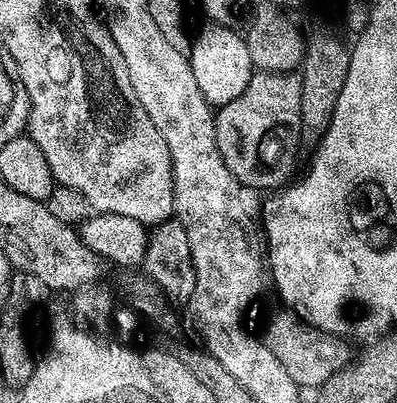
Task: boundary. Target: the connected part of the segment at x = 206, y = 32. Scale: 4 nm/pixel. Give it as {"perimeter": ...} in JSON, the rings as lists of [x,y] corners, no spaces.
{"perimeter":[[[212,21],[206,27],[196,28],[189,48],[189,64],[195,73],[195,85],[199,85],[199,93],[216,109],[227,105],[227,101],[235,101],[243,89],[247,89],[247,81],[251,81],[255,70],[251,61],[251,53],[247,53],[245,36],[233,27],[224,27]]]}

